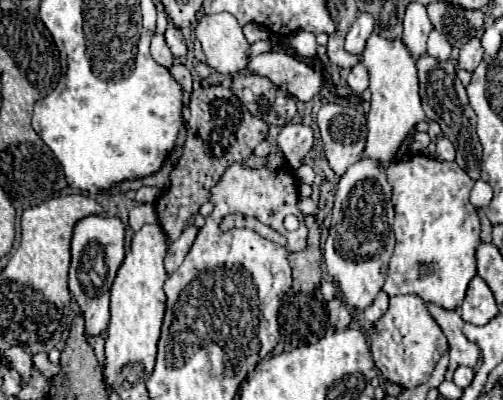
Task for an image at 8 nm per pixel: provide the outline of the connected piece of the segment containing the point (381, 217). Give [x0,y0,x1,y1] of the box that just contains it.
[324,156,394,310]

